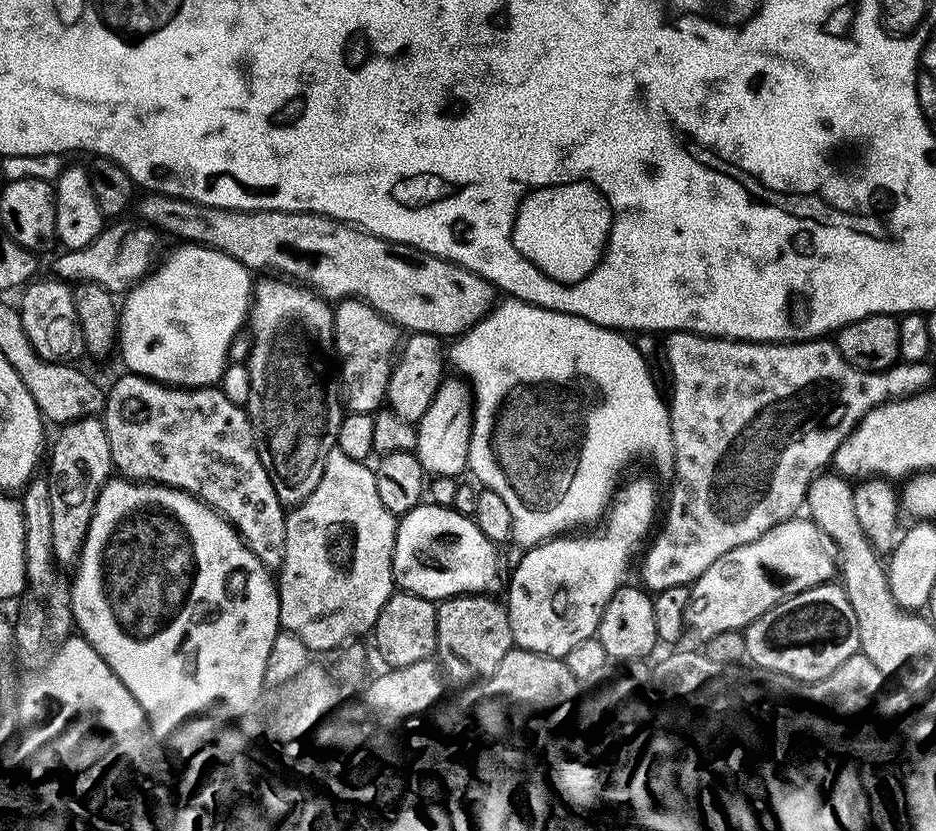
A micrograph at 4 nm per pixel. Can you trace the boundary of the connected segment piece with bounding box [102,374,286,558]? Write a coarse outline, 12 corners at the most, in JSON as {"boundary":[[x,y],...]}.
{"boundary":[[216,386],[107,389],[113,469],[215,508],[255,556],[286,508]]}

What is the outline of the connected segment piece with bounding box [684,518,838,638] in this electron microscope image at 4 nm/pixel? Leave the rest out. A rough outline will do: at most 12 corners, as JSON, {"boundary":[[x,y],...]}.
{"boundary":[[811,519],[783,520],[688,588],[687,627],[741,631],[837,575]]}

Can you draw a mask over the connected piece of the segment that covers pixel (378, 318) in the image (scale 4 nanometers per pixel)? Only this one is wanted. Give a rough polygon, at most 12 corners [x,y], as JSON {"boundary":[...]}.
{"boundary":[[363,300],[335,305],[348,412],[385,403],[402,336]]}

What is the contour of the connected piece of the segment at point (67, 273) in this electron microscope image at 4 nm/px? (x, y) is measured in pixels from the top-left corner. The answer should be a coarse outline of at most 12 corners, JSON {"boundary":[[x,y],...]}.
{"boundary":[[109,223],[61,251],[51,275],[127,294],[149,275],[157,233]]}

